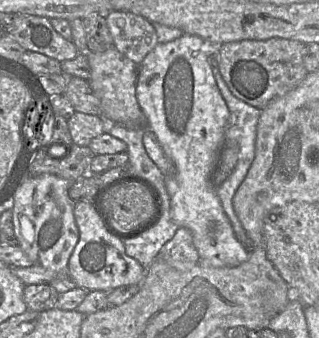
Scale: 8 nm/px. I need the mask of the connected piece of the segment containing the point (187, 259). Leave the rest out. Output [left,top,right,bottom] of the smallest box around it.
[160,227,200,271]

